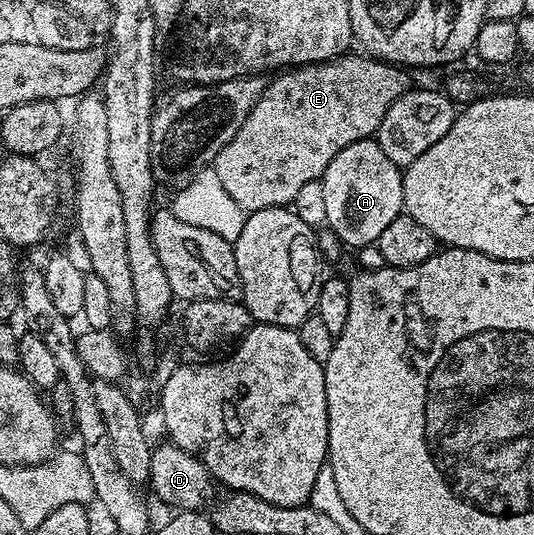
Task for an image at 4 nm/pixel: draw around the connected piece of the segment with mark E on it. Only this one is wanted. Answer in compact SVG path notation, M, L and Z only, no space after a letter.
M348 53L328 63L306 63L303 67L292 67L276 74L275 79L264 86L257 105L245 117L245 125L237 129L237 137L221 149L216 157L213 169L217 177L221 177L221 185L225 185L225 193L241 205L248 213L285 207L294 204L299 190L311 182L322 180L325 169L329 169L329 161L341 153L349 145L362 139L370 139L378 132L385 113L389 113L389 105L397 101L412 86L411 79L402 66L384 63L366 54Z

